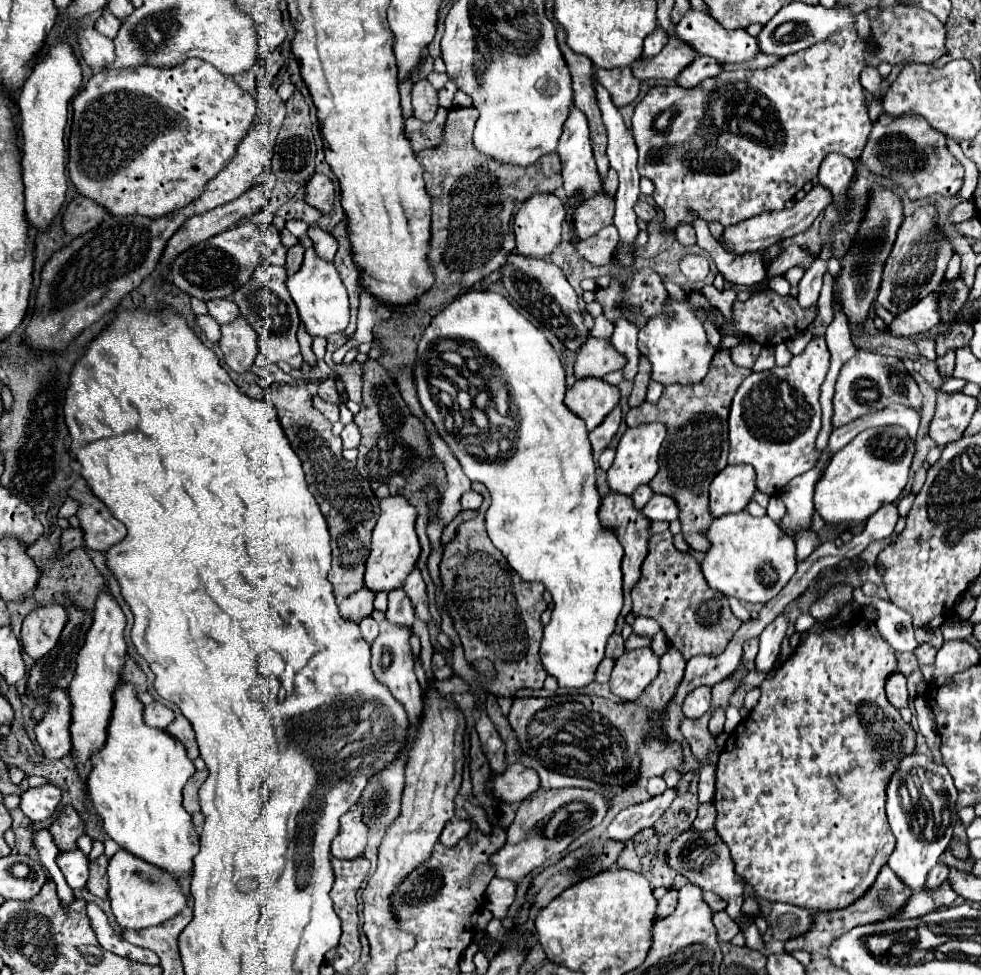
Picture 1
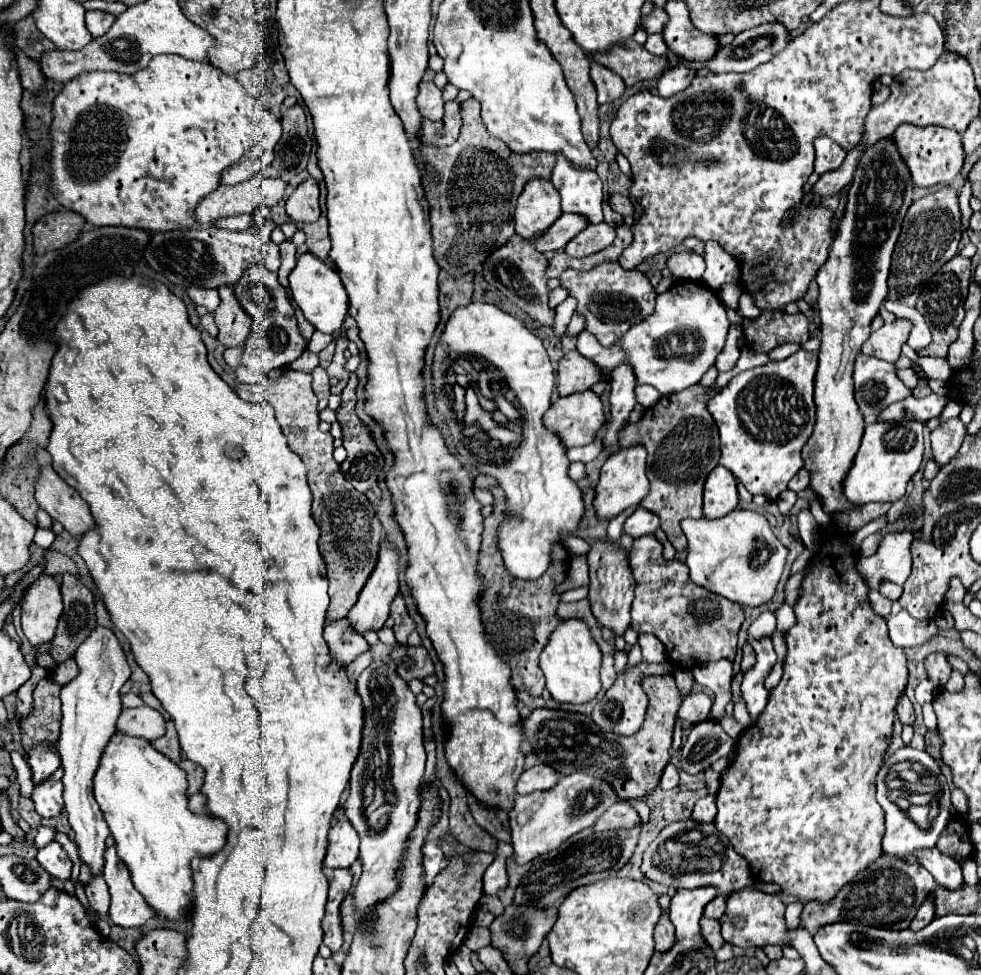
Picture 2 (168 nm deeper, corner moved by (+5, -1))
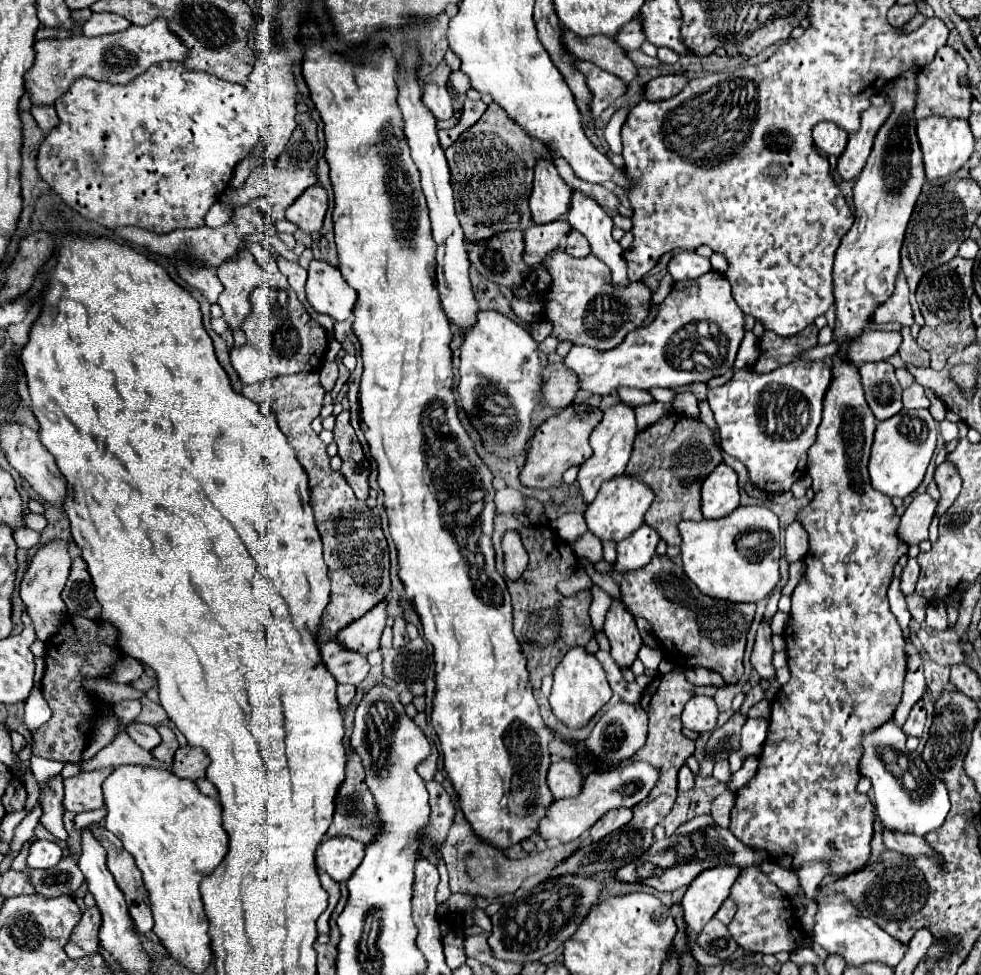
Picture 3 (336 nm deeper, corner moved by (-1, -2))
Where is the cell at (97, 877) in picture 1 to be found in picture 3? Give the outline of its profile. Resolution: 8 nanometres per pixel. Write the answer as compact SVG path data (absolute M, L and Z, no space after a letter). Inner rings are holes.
M97 906L87 908L83 912L81 922L75 926L75 932L71 934L67 942L67 954L71 958L83 958L99 948L99 926L101 926L101 912Z

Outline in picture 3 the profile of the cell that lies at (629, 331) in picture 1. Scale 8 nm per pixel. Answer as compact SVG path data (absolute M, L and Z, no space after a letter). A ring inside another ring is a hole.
M619 402L617 406L611 406L603 412L603 420L595 426L595 430L591 432L591 448L593 448L593 456L589 460L585 460L579 468L579 476L577 482L583 490L583 498L587 502L593 502L601 482L609 480L611 476L617 476L619 472L625 472L625 466L631 458L631 450L633 450L633 440L637 436L637 424L635 424L635 408Z

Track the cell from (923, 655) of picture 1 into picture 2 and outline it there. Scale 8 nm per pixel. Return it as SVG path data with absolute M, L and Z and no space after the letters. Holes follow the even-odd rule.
M941 653L929 655L927 661L925 661L925 667L927 667L929 679L931 679L937 687L945 685L945 683L949 681L949 677L951 677L951 671L953 671L953 667L951 667L949 661L947 661L947 657L941 655Z

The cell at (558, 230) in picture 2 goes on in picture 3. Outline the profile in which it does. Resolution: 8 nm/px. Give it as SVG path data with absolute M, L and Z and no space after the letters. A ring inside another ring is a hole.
M557 220L551 224L531 224L531 228L525 230L525 254L523 260L527 260L527 264L533 268L537 266L545 256L549 256L551 252L557 250L561 238L571 234L571 224Z

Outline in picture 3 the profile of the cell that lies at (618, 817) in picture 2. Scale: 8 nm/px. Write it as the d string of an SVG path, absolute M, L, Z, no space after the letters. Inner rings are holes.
M615 808L609 810L605 816L601 816L593 826L591 826L591 838L599 840L603 836L607 836L609 832L625 826L629 820L633 818L633 812L629 808Z

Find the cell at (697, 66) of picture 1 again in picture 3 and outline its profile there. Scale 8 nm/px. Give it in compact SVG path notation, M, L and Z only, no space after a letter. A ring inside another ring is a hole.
M667 74L667 76L657 76L651 82L645 84L645 98L647 100L667 100L677 96L685 84L689 82L687 76L681 74Z

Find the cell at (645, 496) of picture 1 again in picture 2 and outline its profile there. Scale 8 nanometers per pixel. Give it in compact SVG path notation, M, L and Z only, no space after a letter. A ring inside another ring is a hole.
M635 507L629 509L629 511L625 511L625 513L621 513L617 519L611 519L609 529L607 529L607 541L609 541L609 543L615 543L615 541L621 537L621 533L623 533L623 523L625 523L625 519L631 515L631 511L635 511Z

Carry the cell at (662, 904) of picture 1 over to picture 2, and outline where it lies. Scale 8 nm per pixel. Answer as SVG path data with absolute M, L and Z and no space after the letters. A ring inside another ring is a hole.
M663 913L661 921L655 927L655 951L669 951L669 947L673 947L673 943L675 943L673 923L669 921L669 915Z

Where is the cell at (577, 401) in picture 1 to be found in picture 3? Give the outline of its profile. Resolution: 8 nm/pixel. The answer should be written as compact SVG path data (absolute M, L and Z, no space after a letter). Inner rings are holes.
M571 404L569 408L561 410L559 414L547 418L535 432L529 444L527 462L521 470L521 482L531 488L551 488L561 484L561 472L565 472L571 464L583 464L591 456L589 434L595 424L601 420L603 412L589 404Z

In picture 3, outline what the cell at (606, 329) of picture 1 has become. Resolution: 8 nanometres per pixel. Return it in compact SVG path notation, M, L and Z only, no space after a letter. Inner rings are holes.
M707 272L691 282L675 282L669 296L659 306L655 320L649 326L643 326L643 328L629 332L627 338L617 348L595 350L595 348L587 348L587 346L573 346L571 352L565 356L565 364L567 364L567 368L571 368L579 376L579 384L583 390L593 392L593 394L601 394L601 396L609 394L613 390L619 390L623 386L643 388L643 390L653 388L653 386L681 388L681 386L693 384L693 382L709 382L717 374L715 368L721 374L731 370L739 342L743 340L743 334L745 334L743 312L731 296L729 280L723 274L719 276L717 272ZM703 322L707 324L707 330L703 332L705 336L699 332L699 324L703 324ZM709 346L715 346L715 348L709 348ZM717 348L719 348L721 356L717 354L717 358L715 358L711 352Z

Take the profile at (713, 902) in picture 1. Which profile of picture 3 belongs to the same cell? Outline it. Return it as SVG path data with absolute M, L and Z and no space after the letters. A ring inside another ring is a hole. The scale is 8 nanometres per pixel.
M727 898L727 900L721 904L721 908L719 908L719 912L715 914L715 918L717 918L717 920L721 920L723 924L729 924L729 922L731 922L731 918L735 916L735 912L737 912L735 902L733 902L731 898Z

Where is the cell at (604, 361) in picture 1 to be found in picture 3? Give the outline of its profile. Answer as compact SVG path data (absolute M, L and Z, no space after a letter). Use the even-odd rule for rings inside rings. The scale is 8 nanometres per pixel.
M563 362L549 364L543 372L543 406L563 410L575 400L579 388L579 378Z

